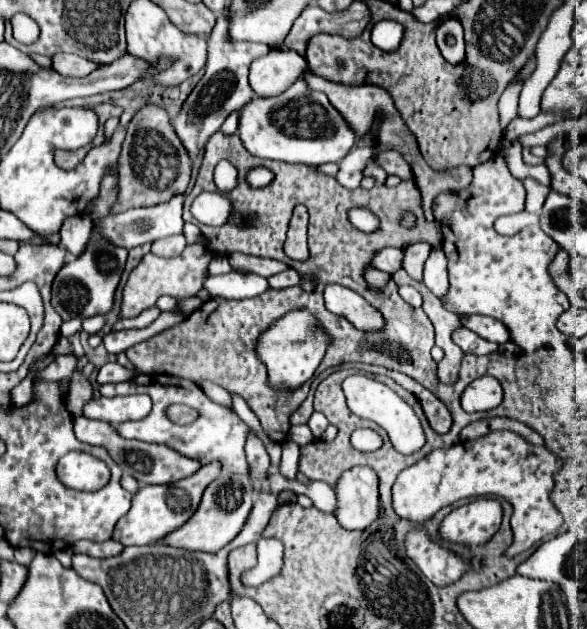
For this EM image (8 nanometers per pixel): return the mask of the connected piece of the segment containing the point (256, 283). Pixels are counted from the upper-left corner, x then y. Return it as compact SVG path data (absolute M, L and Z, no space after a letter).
M220 274L220 276L208 276L204 282L204 290L211 298L252 298L268 290L266 278L258 274Z

